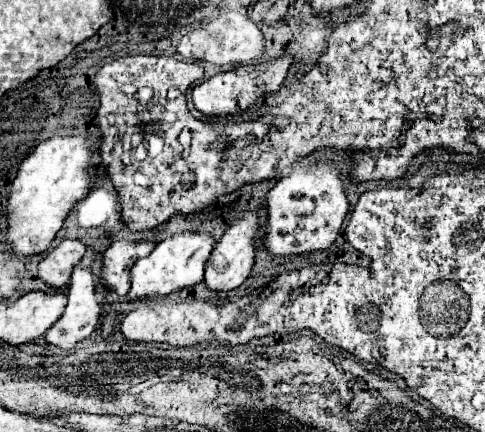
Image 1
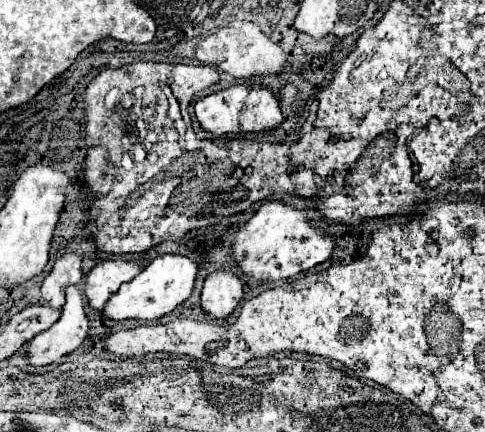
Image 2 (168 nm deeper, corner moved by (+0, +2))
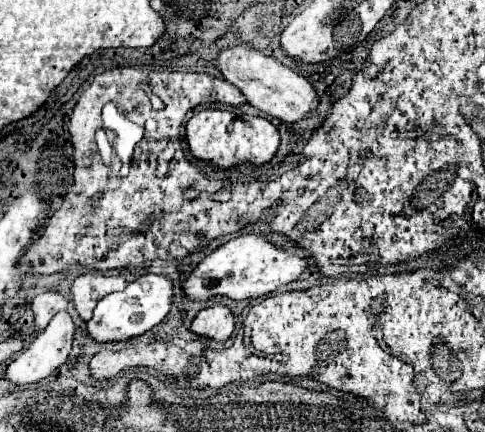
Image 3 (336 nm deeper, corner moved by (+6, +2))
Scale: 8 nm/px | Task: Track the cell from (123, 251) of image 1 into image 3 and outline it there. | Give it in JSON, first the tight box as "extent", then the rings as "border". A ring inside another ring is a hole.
{"extent":[72,270,126,320],"border":[[[90,270],[80,274],[72,282],[72,302],[80,314],[82,320],[92,318],[92,310],[100,298],[104,298],[110,292],[118,292],[126,288],[126,280],[120,274],[110,274],[110,272],[98,272]]]}

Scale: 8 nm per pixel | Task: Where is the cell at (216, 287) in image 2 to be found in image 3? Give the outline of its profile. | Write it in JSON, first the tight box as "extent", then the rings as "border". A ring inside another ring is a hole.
{"extent":[190,304,234,342],"border":[[[212,304],[196,314],[190,328],[192,328],[192,332],[196,332],[200,336],[208,336],[218,342],[224,342],[234,332],[232,310],[226,304]]]}

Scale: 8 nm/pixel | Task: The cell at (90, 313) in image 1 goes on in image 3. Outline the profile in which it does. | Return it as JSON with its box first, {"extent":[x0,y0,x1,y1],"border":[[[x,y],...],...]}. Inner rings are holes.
{"extent":[6,310,76,386],"border":[[[64,310],[64,312],[58,312],[54,314],[54,318],[50,320],[50,324],[20,352],[20,356],[16,360],[12,360],[6,368],[6,378],[12,382],[12,384],[20,384],[20,386],[26,386],[26,384],[36,384],[40,382],[42,378],[50,376],[58,366],[62,366],[72,350],[72,340],[74,340],[74,332],[76,332],[76,326],[70,318],[70,314]]]}

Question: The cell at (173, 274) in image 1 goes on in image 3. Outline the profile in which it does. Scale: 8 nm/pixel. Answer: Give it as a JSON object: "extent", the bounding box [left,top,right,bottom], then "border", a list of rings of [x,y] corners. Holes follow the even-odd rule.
{"extent":[88,274,174,342],"border":[[[142,274],[134,282],[130,282],[122,292],[108,294],[102,298],[96,308],[94,316],[88,320],[88,334],[96,342],[118,342],[128,340],[132,336],[140,336],[170,312],[172,298],[174,298],[174,280],[164,274]]]}

